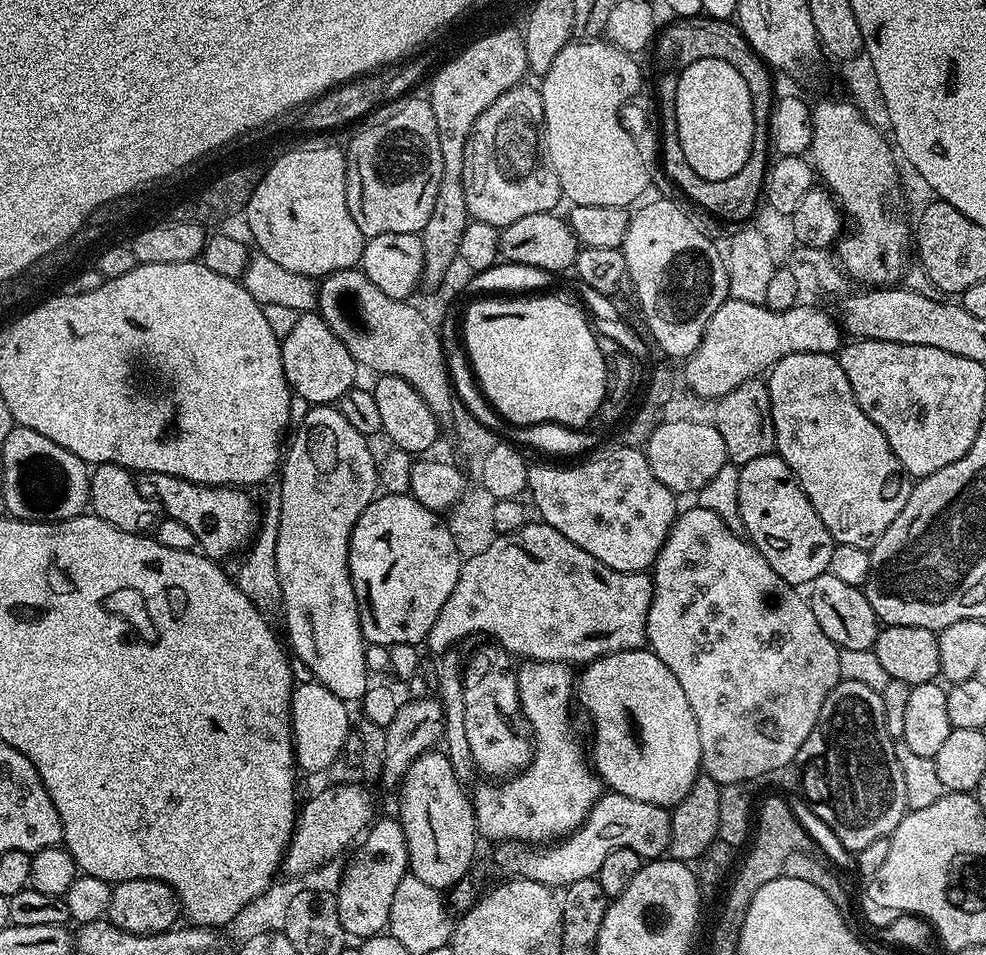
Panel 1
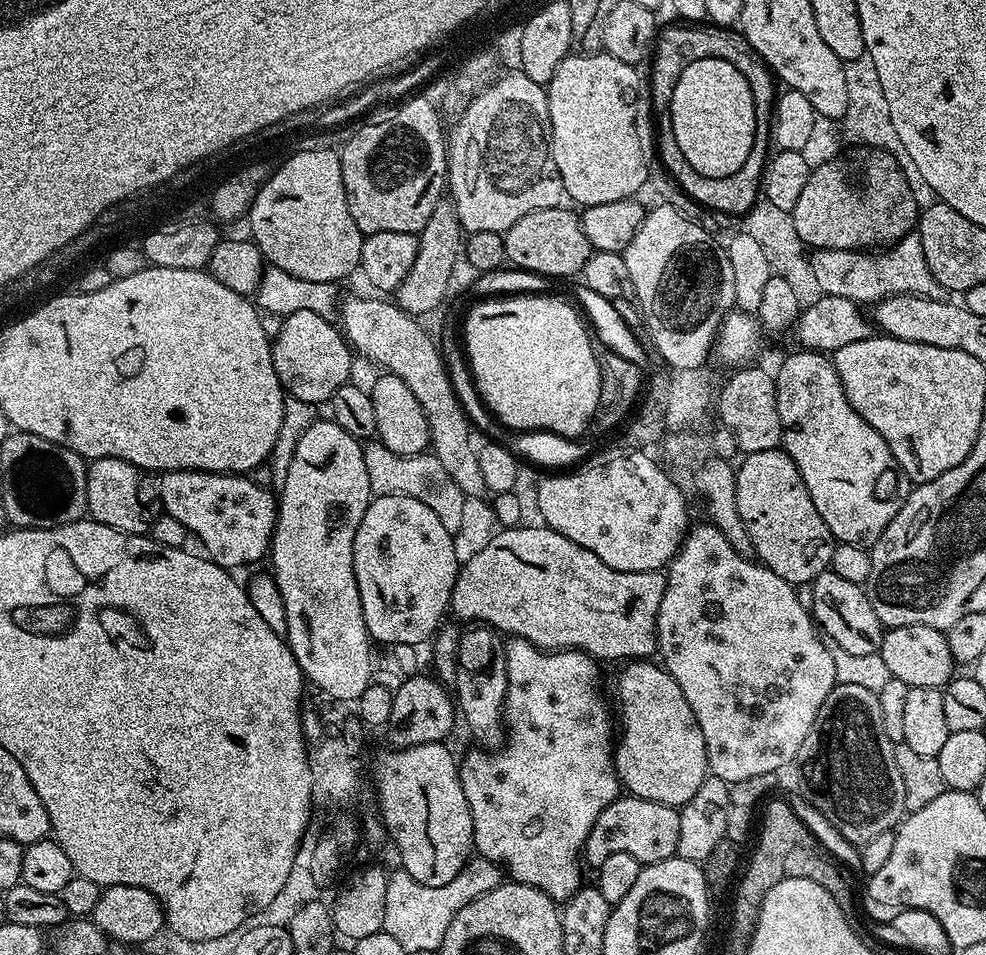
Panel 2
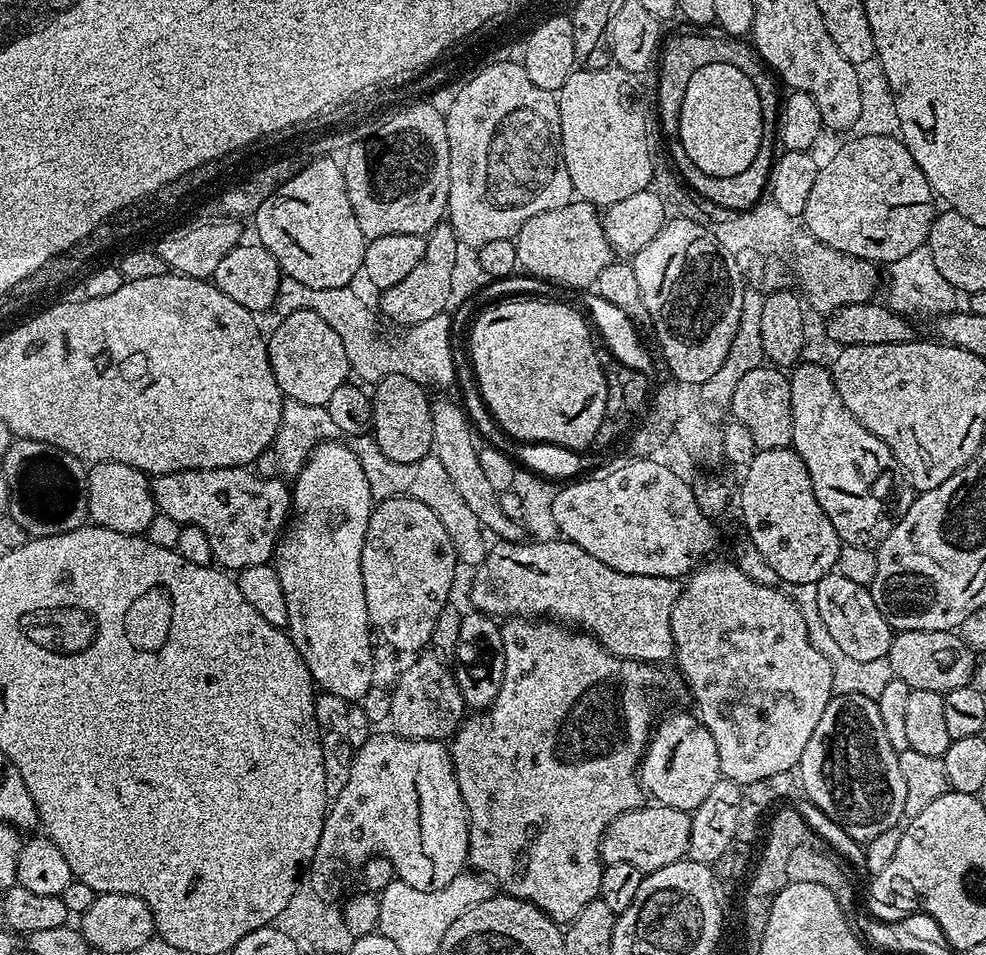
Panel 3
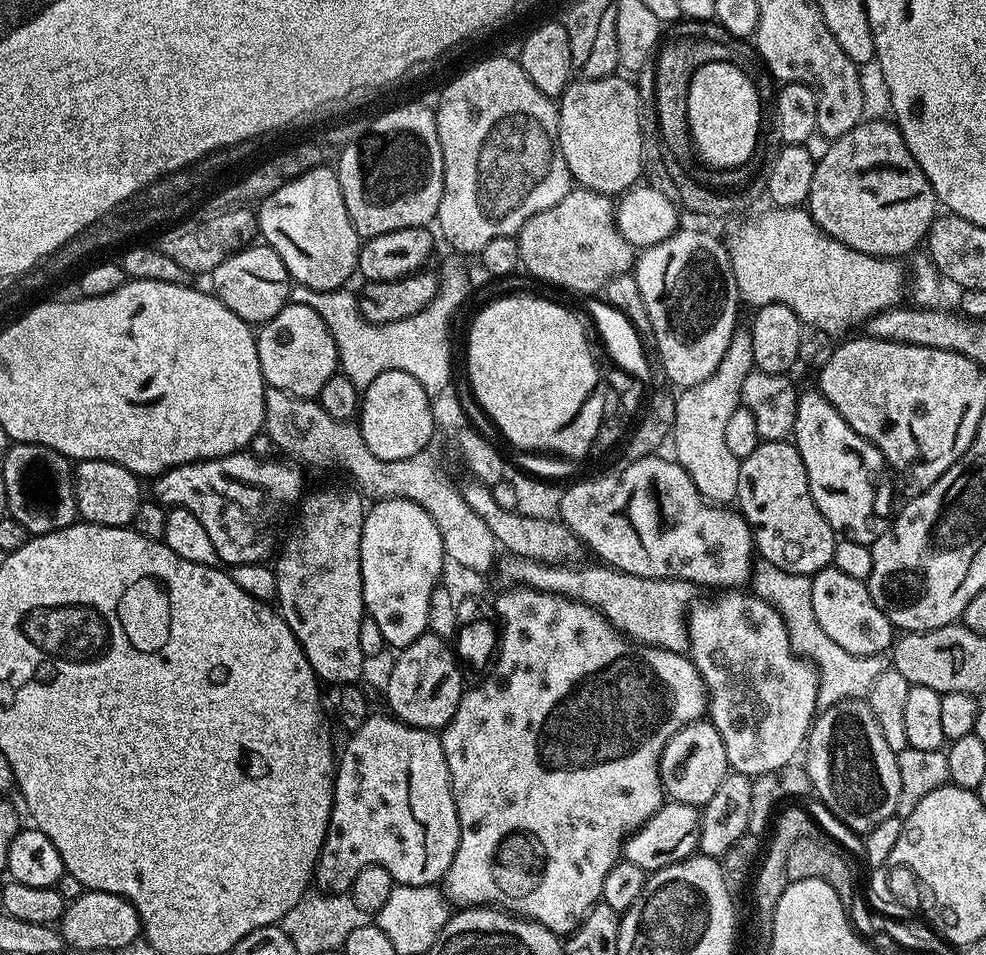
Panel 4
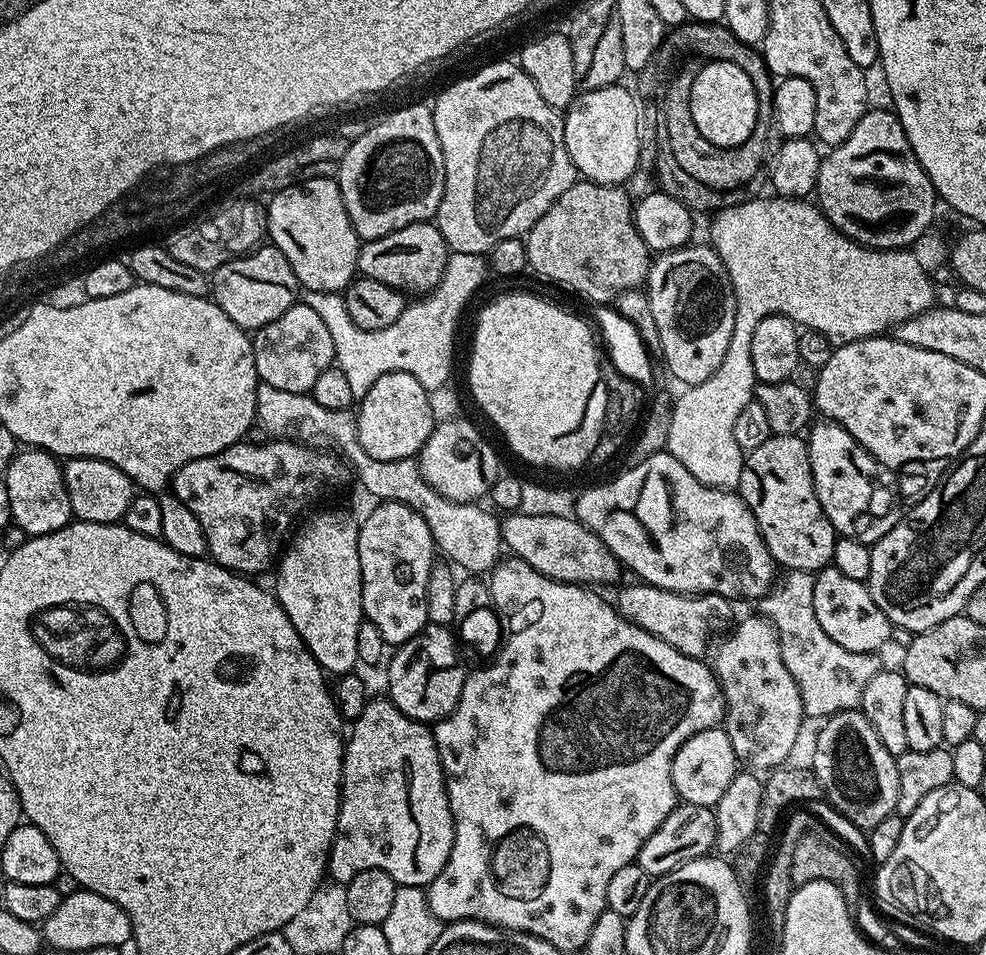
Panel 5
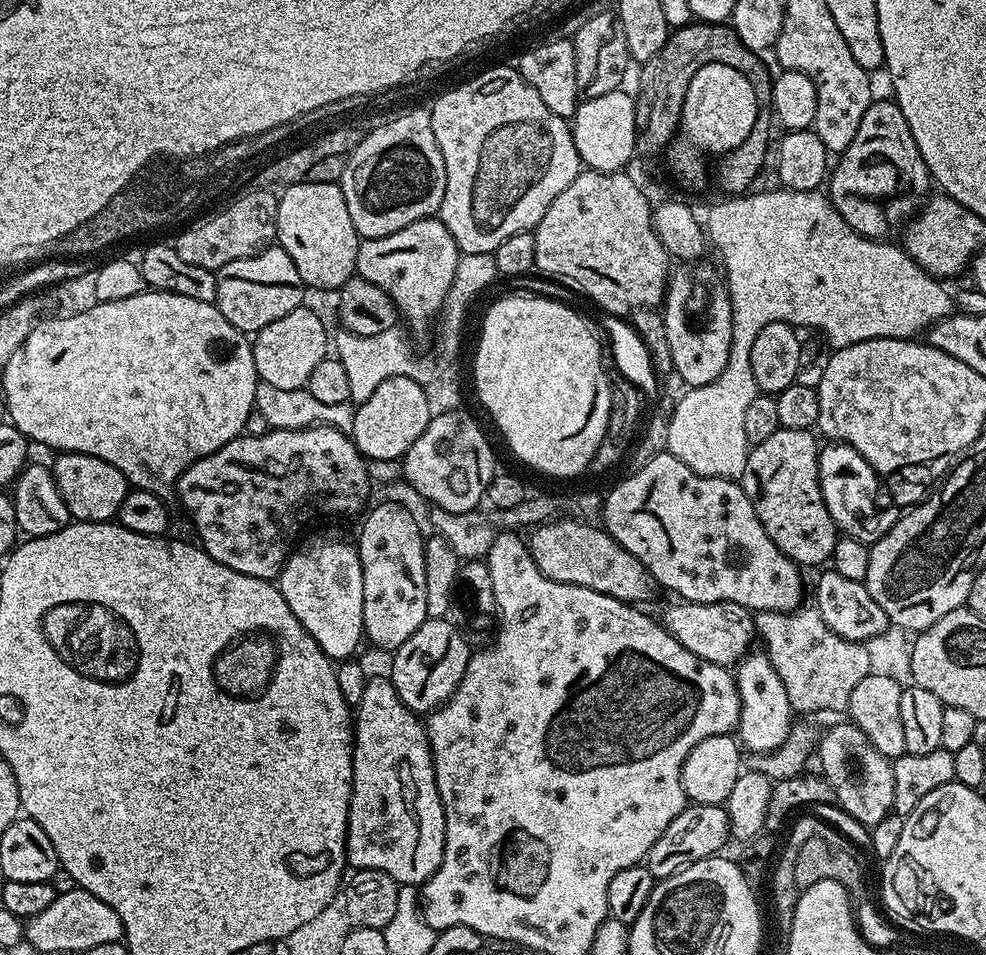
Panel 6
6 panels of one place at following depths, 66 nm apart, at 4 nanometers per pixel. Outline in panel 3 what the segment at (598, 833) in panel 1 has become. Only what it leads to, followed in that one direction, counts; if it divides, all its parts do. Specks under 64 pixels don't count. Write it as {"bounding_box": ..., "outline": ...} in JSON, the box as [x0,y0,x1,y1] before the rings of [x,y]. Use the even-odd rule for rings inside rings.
{"bounding_box":[599,802,691,874],"outline":[[[655,802],[618,814],[600,837],[599,859],[604,864],[630,862],[630,866],[638,866],[638,870],[645,874],[662,870],[662,866],[687,857],[691,821],[689,813]]]}

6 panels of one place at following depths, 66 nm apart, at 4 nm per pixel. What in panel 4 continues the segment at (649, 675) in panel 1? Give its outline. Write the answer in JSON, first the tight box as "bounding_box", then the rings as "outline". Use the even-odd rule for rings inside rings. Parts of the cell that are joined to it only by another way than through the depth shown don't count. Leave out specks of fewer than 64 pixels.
{"bounding_box":[660,722,729,804],"outline":[[[711,722],[687,724],[666,742],[662,750],[660,782],[664,785],[665,793],[678,804],[708,804],[718,791],[718,786],[722,786],[728,777],[729,771],[726,748],[722,746],[722,734],[718,734]]]}

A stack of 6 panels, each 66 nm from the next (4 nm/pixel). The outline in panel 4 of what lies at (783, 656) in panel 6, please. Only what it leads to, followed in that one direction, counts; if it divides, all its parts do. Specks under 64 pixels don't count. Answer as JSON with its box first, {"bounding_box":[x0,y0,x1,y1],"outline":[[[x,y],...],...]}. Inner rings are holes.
{"bounding_box":[750,559,888,711],"outline":[[[757,559],[752,567],[750,588],[753,595],[772,604],[786,622],[787,634],[790,636],[791,648],[796,655],[808,660],[819,674],[817,709],[824,711],[844,700],[867,699],[874,682],[888,667],[885,655],[850,654],[827,637],[826,632],[815,617],[813,606],[812,579],[806,575],[790,574],[772,562]]]}

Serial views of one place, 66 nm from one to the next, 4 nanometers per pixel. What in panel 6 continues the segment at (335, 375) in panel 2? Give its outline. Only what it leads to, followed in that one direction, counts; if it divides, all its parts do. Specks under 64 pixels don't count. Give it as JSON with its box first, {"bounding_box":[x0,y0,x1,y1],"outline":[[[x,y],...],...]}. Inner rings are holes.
{"bounding_box":[251,306,330,390],"outline":[[[301,306],[290,310],[286,318],[278,318],[278,322],[270,322],[270,326],[255,333],[251,345],[256,375],[261,381],[281,390],[298,390],[307,385],[314,366],[329,355],[330,332],[328,336],[318,313],[311,312],[308,306]]]}

